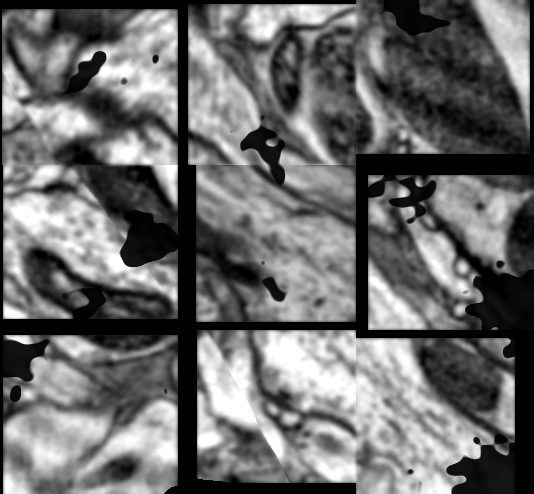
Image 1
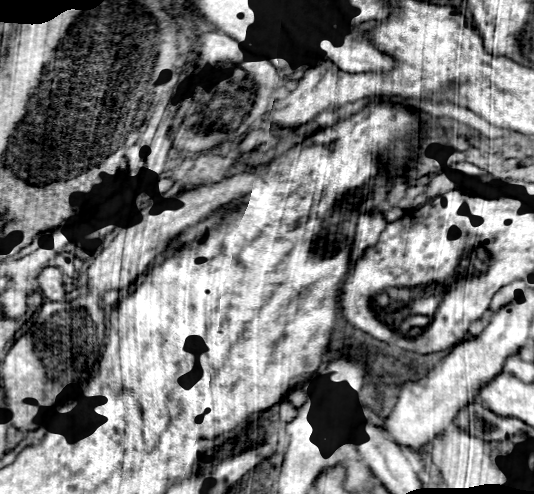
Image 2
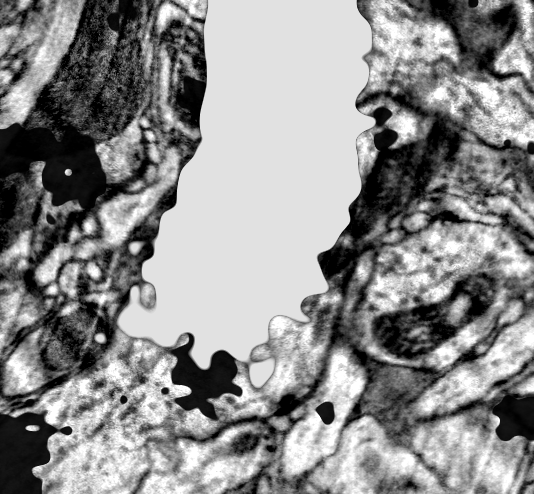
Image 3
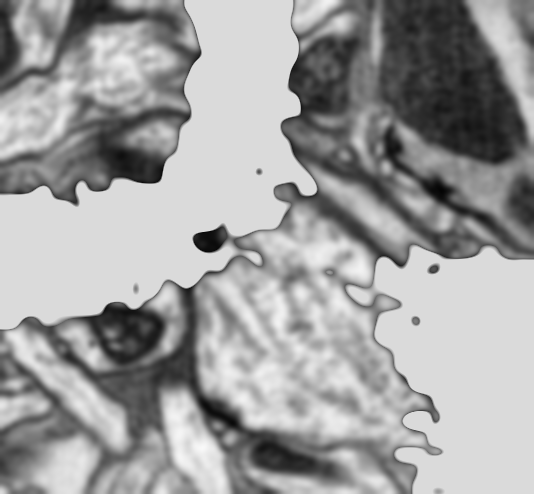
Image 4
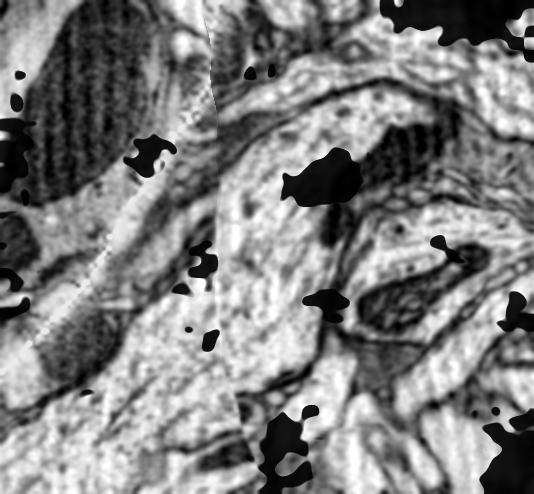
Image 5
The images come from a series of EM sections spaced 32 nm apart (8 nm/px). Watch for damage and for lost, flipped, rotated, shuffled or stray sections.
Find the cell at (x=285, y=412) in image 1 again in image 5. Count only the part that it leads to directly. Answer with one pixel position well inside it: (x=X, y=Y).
(x=273, y=397)

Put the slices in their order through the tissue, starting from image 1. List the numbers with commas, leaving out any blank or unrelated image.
1, 3, 5, 4, 2

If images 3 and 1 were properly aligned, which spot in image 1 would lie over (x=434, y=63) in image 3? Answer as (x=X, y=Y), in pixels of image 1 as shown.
(x=95, y=86)

